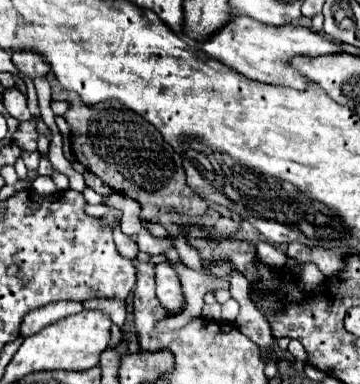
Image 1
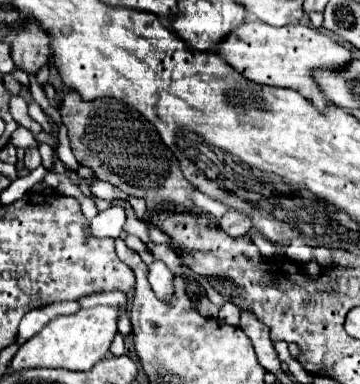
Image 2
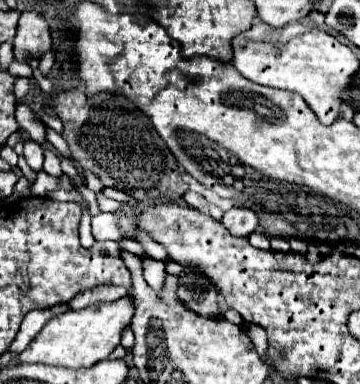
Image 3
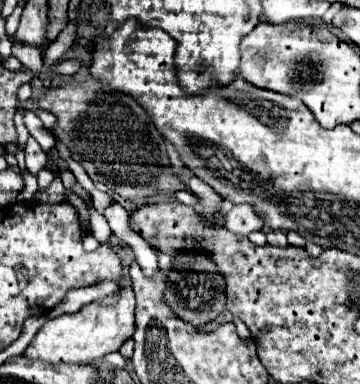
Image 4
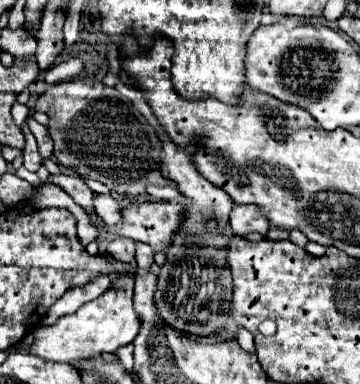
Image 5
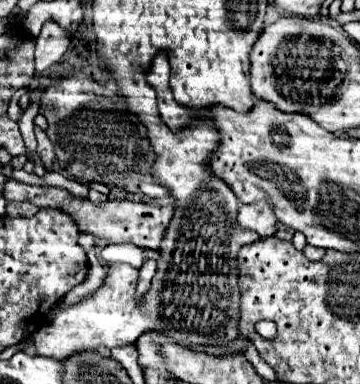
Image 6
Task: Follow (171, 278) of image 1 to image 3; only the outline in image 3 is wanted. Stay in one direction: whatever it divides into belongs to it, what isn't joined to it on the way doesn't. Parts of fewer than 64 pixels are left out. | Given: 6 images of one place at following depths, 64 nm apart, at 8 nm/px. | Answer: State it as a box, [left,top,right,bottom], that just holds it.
[144,254,166,294]

